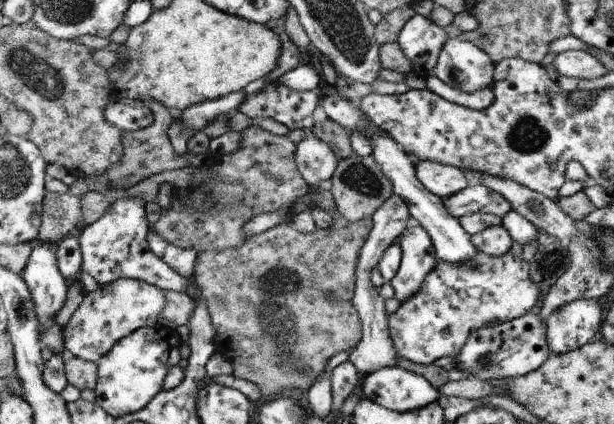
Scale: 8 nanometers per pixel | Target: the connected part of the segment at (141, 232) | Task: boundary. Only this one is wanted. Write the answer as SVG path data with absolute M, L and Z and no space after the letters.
M137 197L119 199L101 219L92 225L82 226L80 247L83 254L83 264L80 271L88 273L100 286L112 284L117 279L130 278L148 282L164 292L185 293L189 287L189 281L149 248L150 225L148 224L145 204Z

